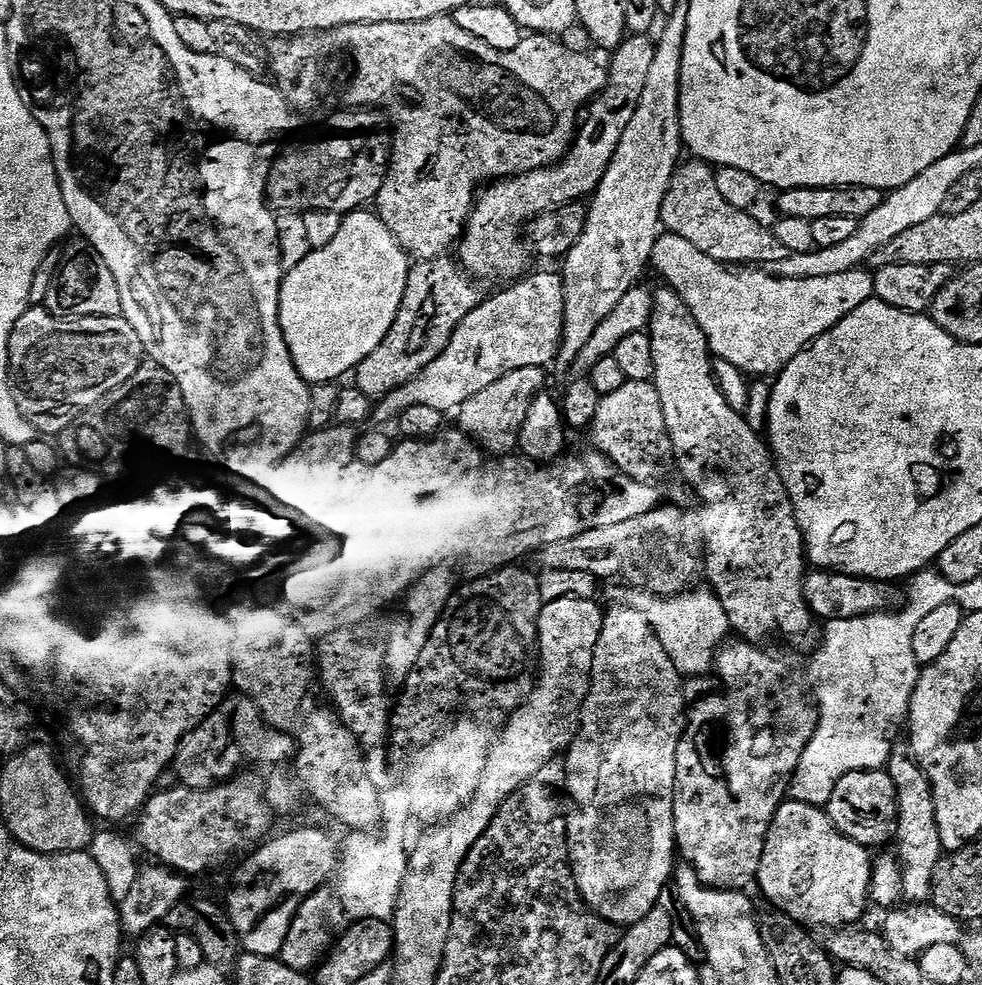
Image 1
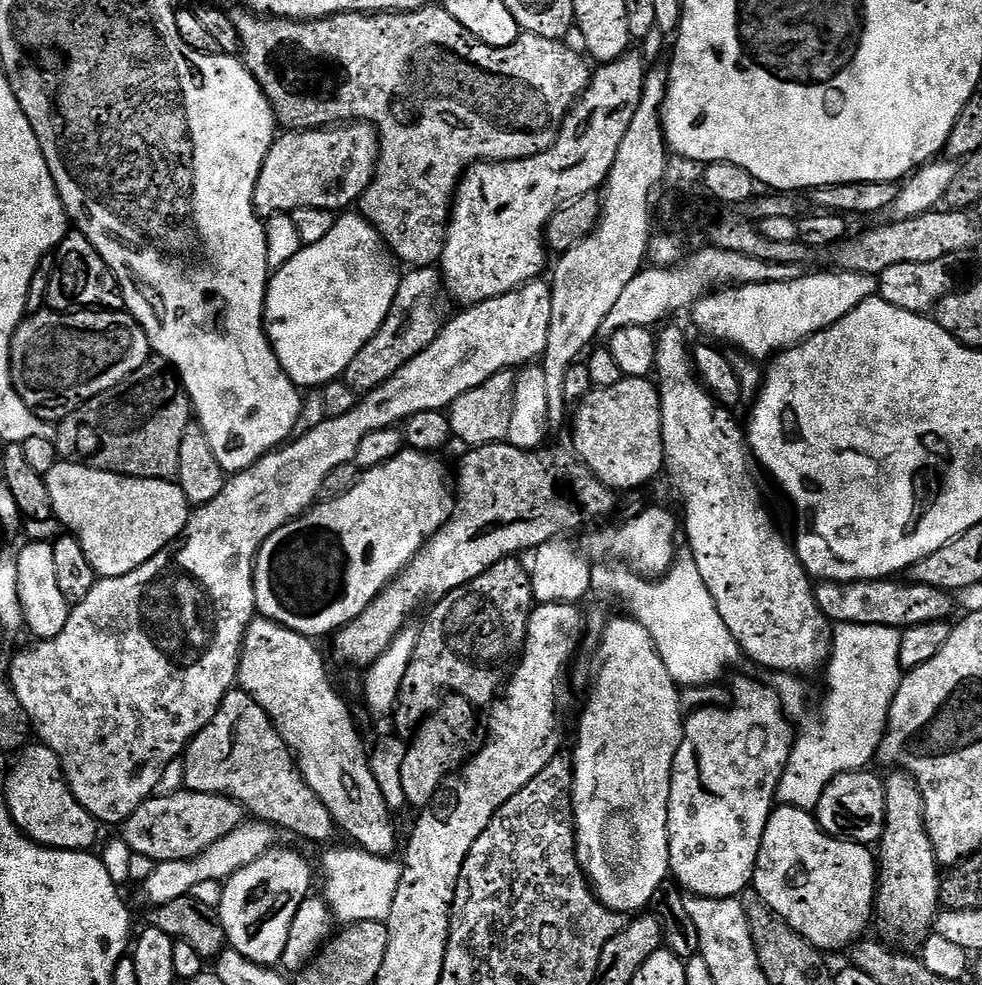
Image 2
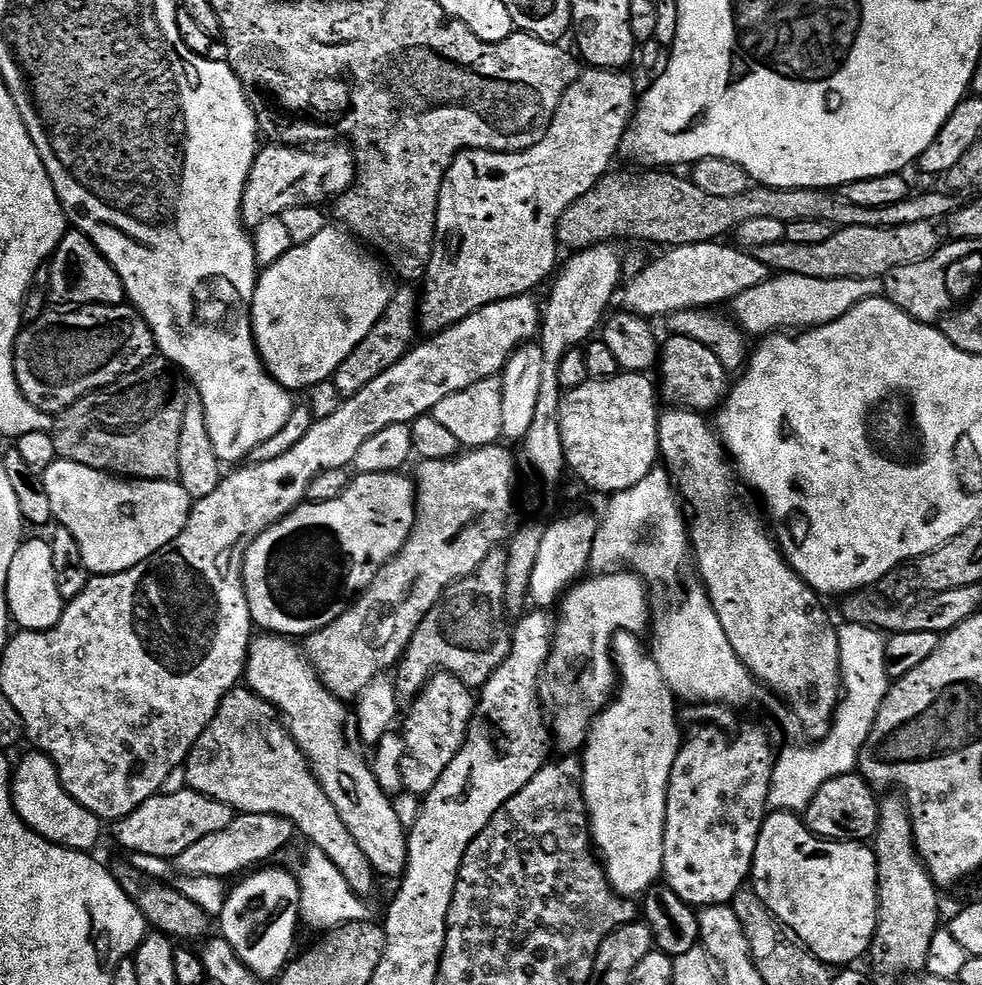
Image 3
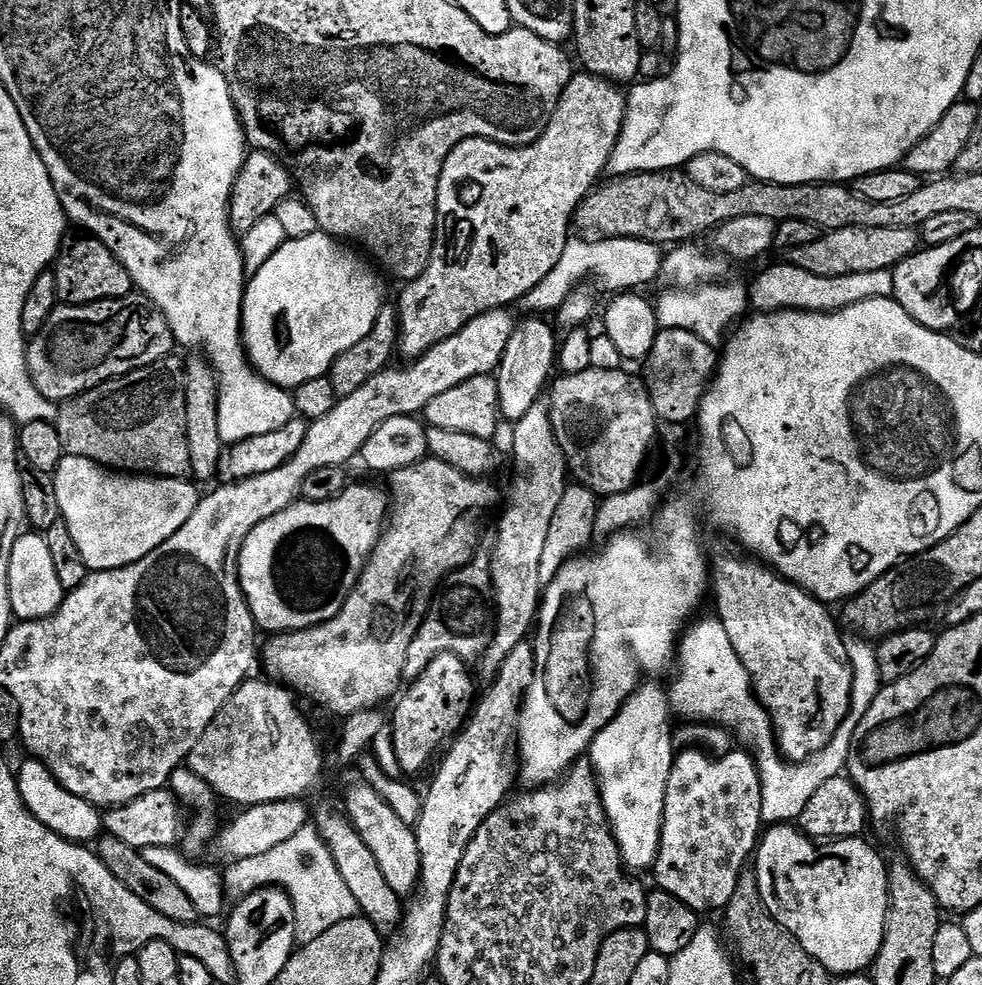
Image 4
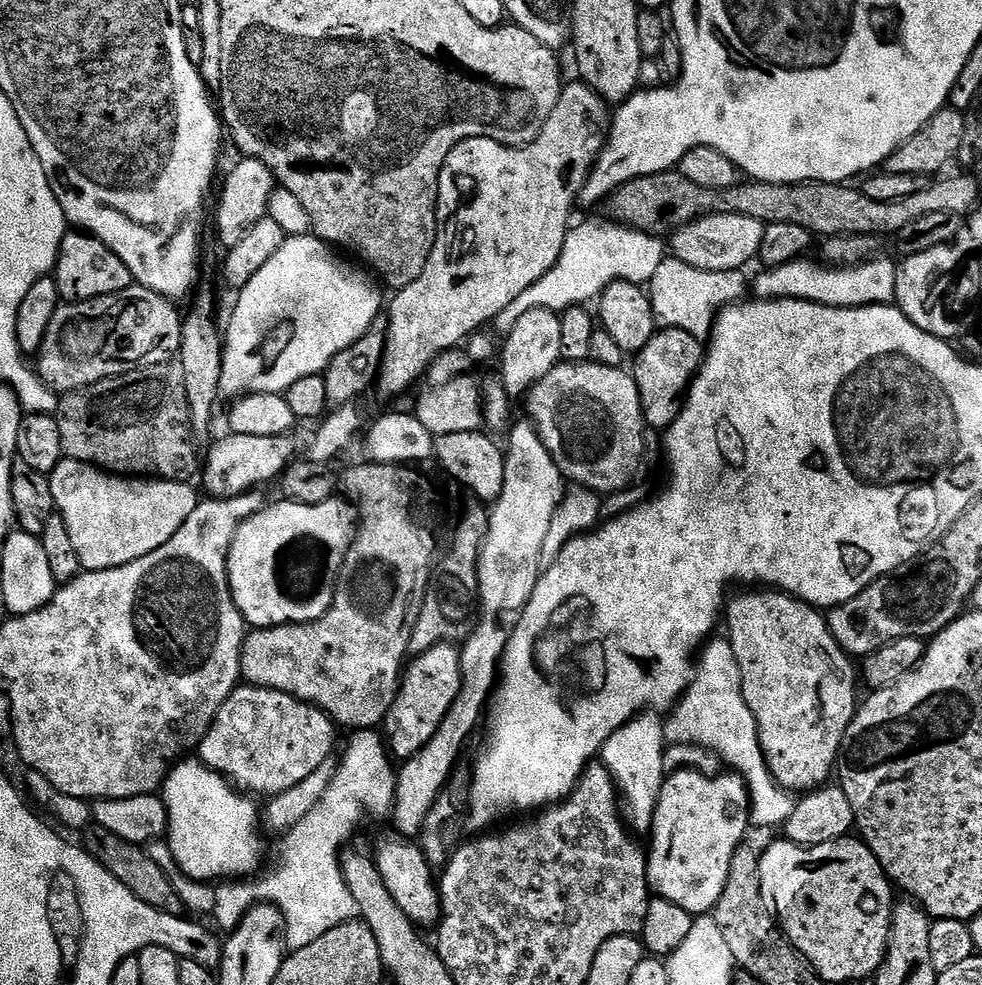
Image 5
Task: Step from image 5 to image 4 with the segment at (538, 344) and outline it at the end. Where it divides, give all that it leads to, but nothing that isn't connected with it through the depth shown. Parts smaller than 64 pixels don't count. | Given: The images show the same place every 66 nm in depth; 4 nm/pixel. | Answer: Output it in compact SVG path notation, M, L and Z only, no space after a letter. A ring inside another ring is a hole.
M521 319L517 323L510 342L506 342L506 350L500 359L496 376L500 414L508 422L515 422L518 418L522 418L522 414L527 414L530 406L534 406L534 402L541 400L545 395L546 385L558 364L558 332L556 336L555 330L544 321L547 319L524 319L528 320Z

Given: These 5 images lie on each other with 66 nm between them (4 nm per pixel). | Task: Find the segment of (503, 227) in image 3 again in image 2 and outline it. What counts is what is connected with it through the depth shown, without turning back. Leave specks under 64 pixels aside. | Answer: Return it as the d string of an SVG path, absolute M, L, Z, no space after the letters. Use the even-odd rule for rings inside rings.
M629 50L622 58L613 60L611 64L600 64L593 71L588 89L565 115L558 138L542 154L534 154L525 160L473 164L461 176L450 209L444 253L438 261L442 288L449 301L452 299L460 304L456 306L481 304L490 298L505 296L515 288L522 288L541 275L544 263L550 259L544 242L544 228L559 208L577 200L579 196L585 196L587 192L596 192L608 179L618 146L622 146L622 138L626 138L630 118L634 118L634 110L638 110L644 89L646 63L643 55L635 56L634 52Z

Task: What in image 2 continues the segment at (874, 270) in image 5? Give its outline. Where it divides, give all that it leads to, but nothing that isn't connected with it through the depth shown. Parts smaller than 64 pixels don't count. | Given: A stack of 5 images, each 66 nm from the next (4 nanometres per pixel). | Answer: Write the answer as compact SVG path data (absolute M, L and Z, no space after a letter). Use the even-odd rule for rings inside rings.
M827 270L806 274L794 282L751 284L741 288L721 288L701 297L690 309L692 320L700 332L712 340L733 344L734 349L757 362L767 361L786 348L809 340L823 328L837 324L850 310L873 299L878 292L875 276Z

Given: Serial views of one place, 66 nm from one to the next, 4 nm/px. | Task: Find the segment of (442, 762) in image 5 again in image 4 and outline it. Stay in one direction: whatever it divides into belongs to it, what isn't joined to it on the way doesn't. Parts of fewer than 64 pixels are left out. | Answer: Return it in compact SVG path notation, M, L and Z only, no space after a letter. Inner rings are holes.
M547 399L534 402L528 413L515 420L511 428L512 464L516 469L512 472L512 489L506 492L506 503L499 513L500 533L496 536L496 549L490 552L494 631L488 649L478 661L478 680L484 686L493 684L506 658L510 658L513 650L525 643L533 631L542 599L539 580L542 550L546 547L554 510L570 485L568 462L564 459L562 446L558 446Z

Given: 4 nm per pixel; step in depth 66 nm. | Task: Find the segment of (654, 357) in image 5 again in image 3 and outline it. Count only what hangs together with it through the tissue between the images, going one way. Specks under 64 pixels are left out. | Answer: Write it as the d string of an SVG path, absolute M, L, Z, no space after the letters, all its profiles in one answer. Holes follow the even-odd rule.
M673 334L668 338L668 341L663 341L658 361L658 392L663 403L668 406L687 406L701 414L719 409L728 395L730 375L718 362L718 356L694 338Z

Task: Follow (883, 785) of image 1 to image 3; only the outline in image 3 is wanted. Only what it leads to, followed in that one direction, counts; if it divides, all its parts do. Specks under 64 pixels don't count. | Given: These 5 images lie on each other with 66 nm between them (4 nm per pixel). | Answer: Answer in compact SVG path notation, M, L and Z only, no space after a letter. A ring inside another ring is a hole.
M859 774L839 776L826 782L826 786L822 786L818 794L814 794L814 802L810 802L808 809L802 813L802 819L808 829L823 840L871 841L880 821L877 789Z

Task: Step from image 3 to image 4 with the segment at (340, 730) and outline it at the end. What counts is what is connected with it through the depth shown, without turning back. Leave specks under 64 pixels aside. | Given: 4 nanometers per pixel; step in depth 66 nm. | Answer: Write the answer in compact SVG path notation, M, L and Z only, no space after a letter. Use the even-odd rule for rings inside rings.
M357 782L348 788L344 796L344 808L348 820L358 830L362 842L370 846L374 859L386 878L386 886L394 890L401 898L408 898L419 889L422 858L418 854L418 838L416 829L402 822L386 801L365 782Z

